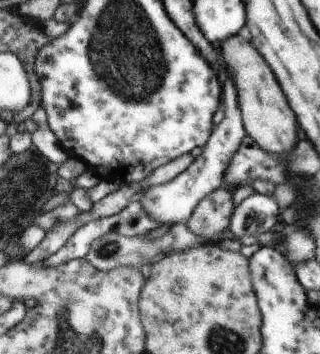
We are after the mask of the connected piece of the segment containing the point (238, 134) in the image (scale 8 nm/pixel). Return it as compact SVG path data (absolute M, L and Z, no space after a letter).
M230 72L224 73L225 117L215 126L208 144L202 154L195 158L188 170L163 185L149 186L143 190L142 202L146 214L157 223L166 224L169 228L180 223L187 223L193 215L197 204L212 191L226 186L225 174L229 164L239 151L247 132L243 123L239 96Z

